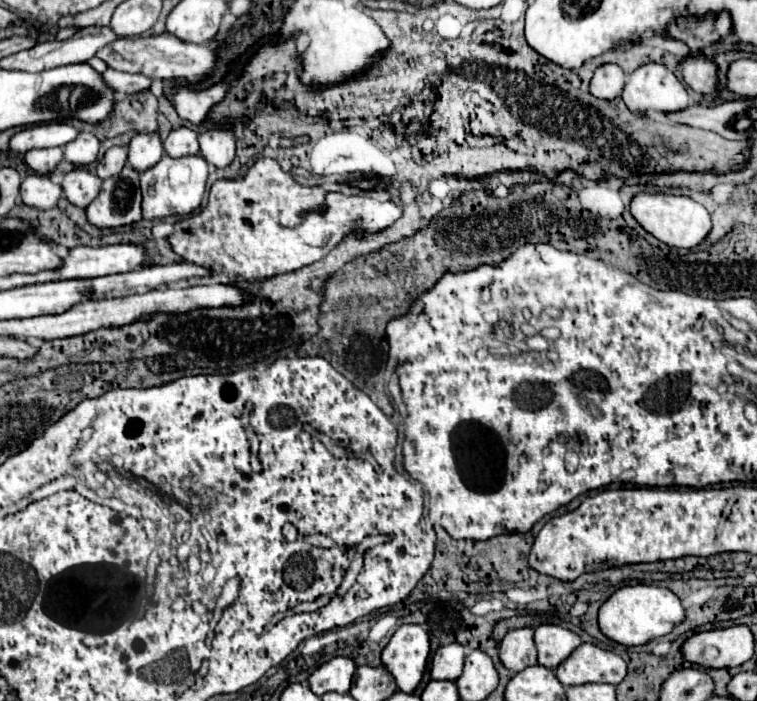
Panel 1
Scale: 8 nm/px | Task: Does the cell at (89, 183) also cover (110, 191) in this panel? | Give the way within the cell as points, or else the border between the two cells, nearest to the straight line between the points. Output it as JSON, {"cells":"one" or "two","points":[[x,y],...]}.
{"cells":"two","points":[[85,209],[99,195],[102,181]]}

